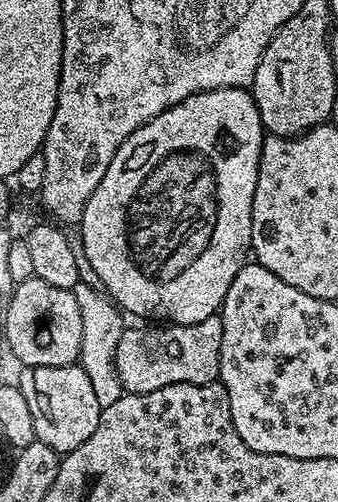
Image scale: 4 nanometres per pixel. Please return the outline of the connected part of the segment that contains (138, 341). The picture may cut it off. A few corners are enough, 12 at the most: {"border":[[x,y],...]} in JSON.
{"border":[[221,321],[128,326],[115,378],[140,395],[218,380]]}

